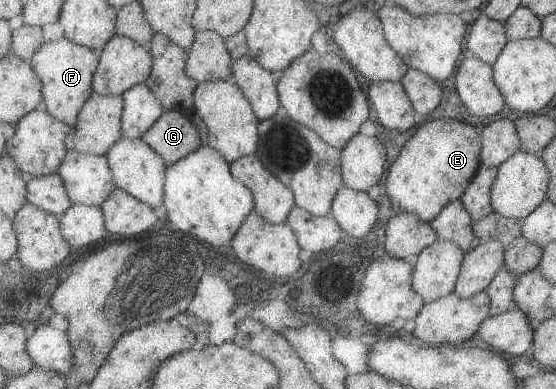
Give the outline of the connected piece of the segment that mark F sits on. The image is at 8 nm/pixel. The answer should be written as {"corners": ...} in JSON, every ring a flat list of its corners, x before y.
{"corners":[[64,35,58,40,50,40,34,54,30,61,33,69,42,79,46,110,54,118,64,121,75,127,81,116,82,107,93,96,93,76,100,66,101,55,94,49,72,42]]}

